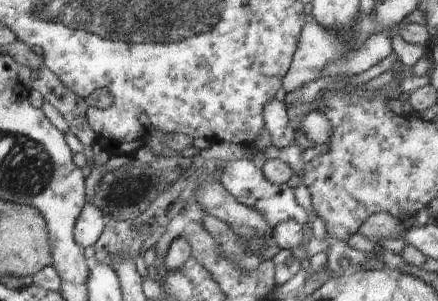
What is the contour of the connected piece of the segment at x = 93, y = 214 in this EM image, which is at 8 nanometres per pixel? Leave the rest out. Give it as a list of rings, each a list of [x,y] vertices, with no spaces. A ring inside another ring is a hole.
[[[90,203],[82,208],[74,227],[74,239],[83,248],[94,245],[105,228],[106,217]]]

